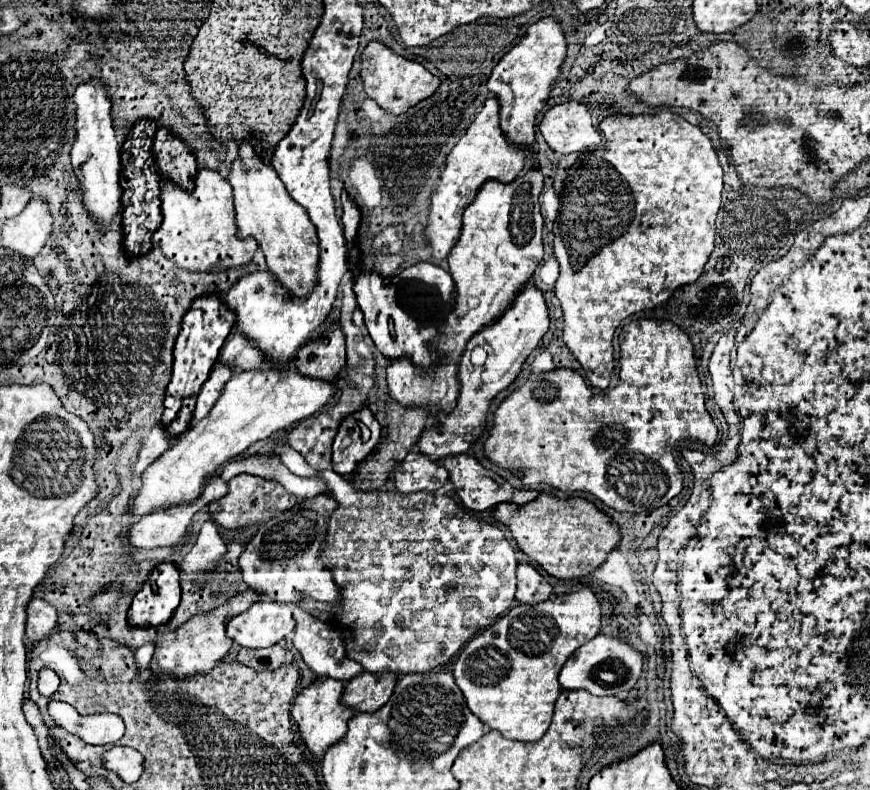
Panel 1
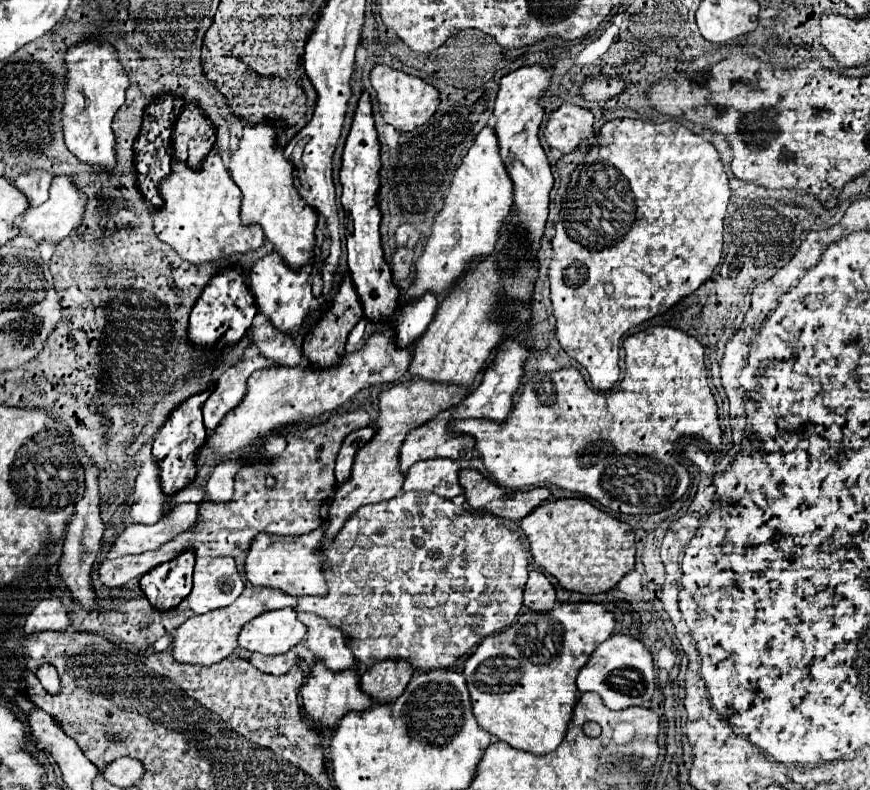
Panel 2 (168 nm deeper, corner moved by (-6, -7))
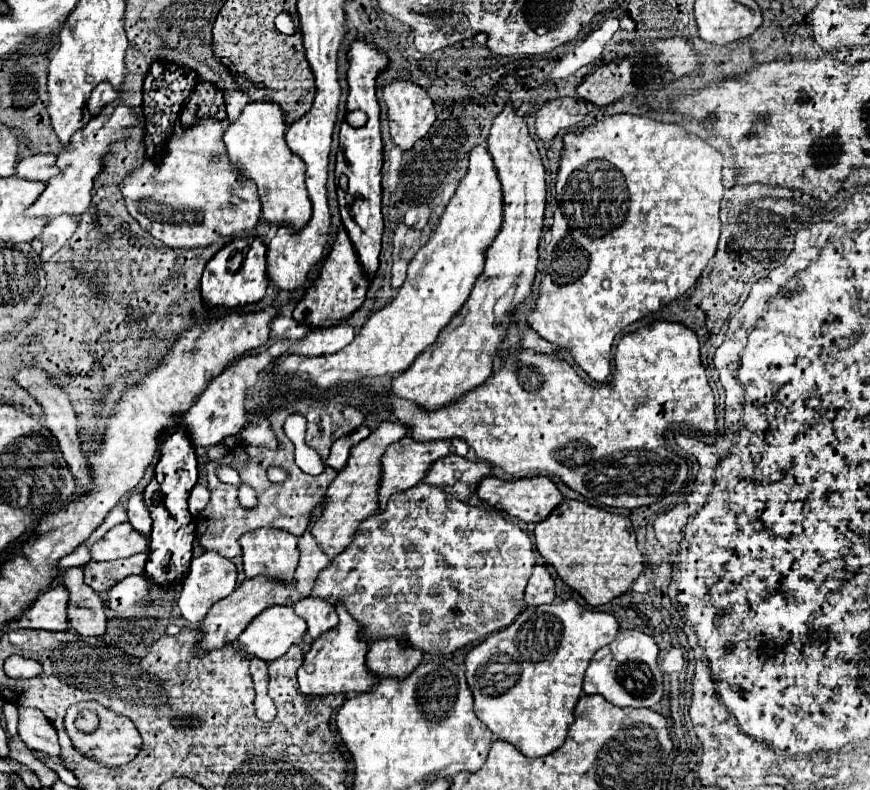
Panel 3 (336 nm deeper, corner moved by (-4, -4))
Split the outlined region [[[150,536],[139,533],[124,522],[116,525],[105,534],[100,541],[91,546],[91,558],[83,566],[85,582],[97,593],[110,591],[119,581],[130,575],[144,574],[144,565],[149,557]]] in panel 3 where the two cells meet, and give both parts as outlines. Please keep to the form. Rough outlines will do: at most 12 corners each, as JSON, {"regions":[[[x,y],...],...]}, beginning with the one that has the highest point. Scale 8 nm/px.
{"regions":[[[124,522],[91,546],[94,561],[149,550],[150,536]],[[150,550],[112,561],[90,560],[85,582],[110,591],[130,575],[144,574]]]}

